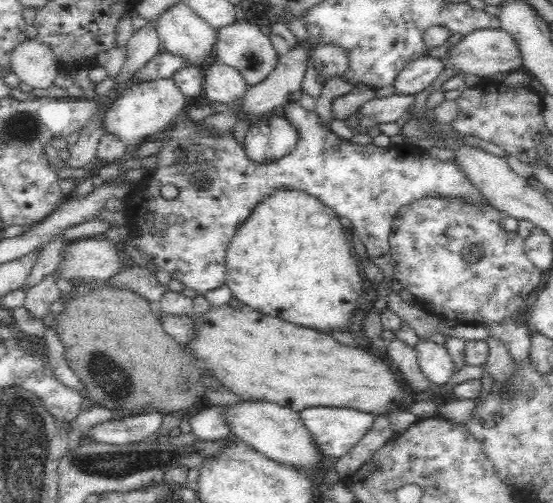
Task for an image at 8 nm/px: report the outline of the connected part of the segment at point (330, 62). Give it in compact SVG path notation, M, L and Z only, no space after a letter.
M337 44L316 45L311 52L310 58L315 66L316 73L326 80L340 77L347 72L349 64L348 55Z

